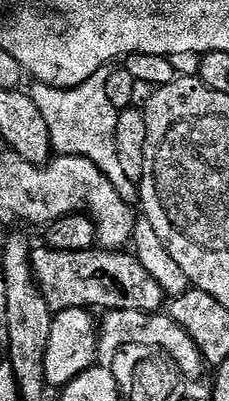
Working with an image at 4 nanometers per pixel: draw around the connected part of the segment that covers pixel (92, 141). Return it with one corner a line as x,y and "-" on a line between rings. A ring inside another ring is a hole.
103,74
89,76
85,84
68,90
53,88
44,82
35,82
32,87
29,95
49,126
54,153
59,156
77,156
95,164
109,180
109,184
113,184
113,188
121,192
121,200
134,207
139,202
139,187
129,180
129,176
125,176
125,171
121,168
121,159
117,157
115,133
119,111
109,104
108,93
103,94
106,90

